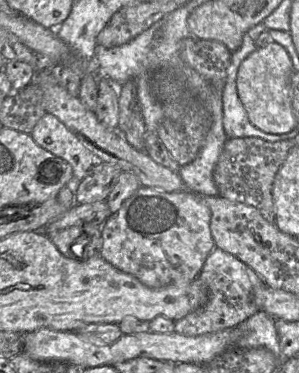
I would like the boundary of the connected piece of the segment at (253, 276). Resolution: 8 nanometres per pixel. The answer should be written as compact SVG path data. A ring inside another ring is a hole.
M215 247L207 257L198 279L207 289L208 300L204 306L175 321L176 333L185 336L199 336L218 332L226 328L236 327L260 311L255 303L255 293L265 286L265 282L256 272L233 255Z

